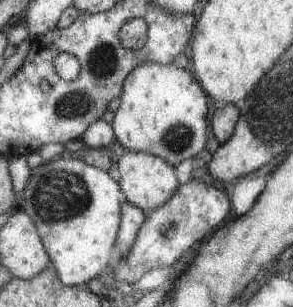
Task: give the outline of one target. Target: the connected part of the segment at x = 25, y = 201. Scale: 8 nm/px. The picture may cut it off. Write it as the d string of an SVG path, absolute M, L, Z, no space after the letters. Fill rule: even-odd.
M68 154L59 155L54 160L31 170L16 204L32 219L44 251L50 258L50 265L54 268L59 281L67 286L82 285L94 279L98 273L102 273L110 259L112 245L116 244L120 258L124 257L145 218L141 209L122 201L118 184L106 171L88 165L80 159L70 158Z

